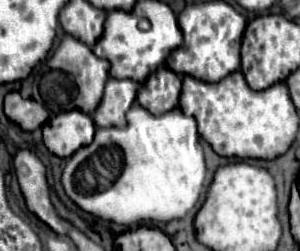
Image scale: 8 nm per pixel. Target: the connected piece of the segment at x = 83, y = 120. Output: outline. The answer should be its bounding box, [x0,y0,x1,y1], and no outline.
[42,109,94,157]

